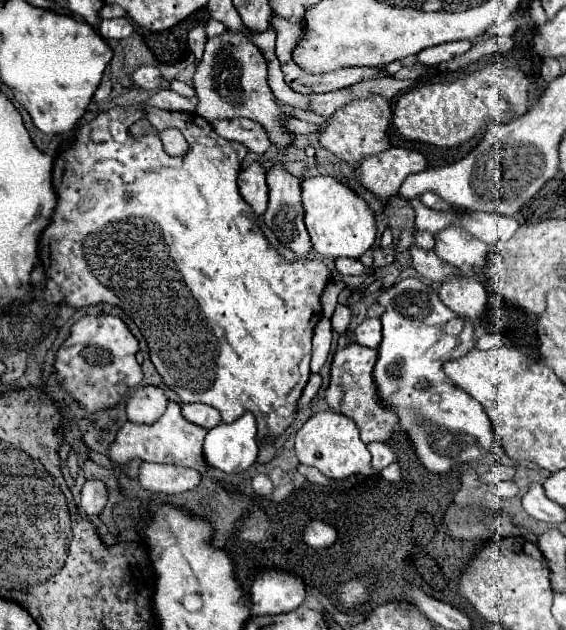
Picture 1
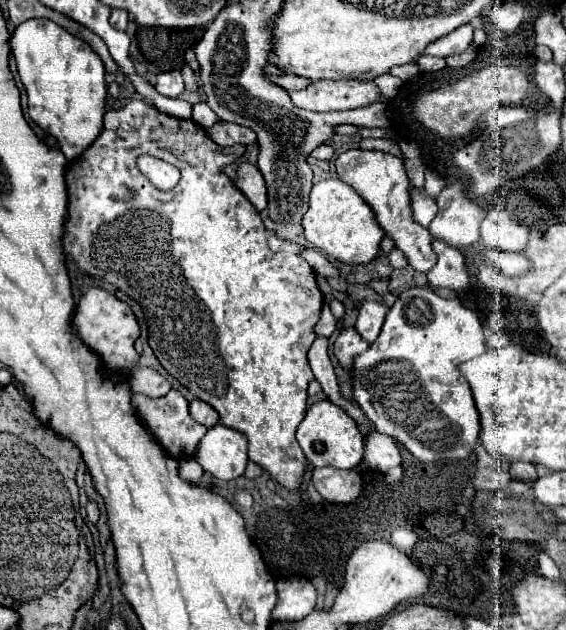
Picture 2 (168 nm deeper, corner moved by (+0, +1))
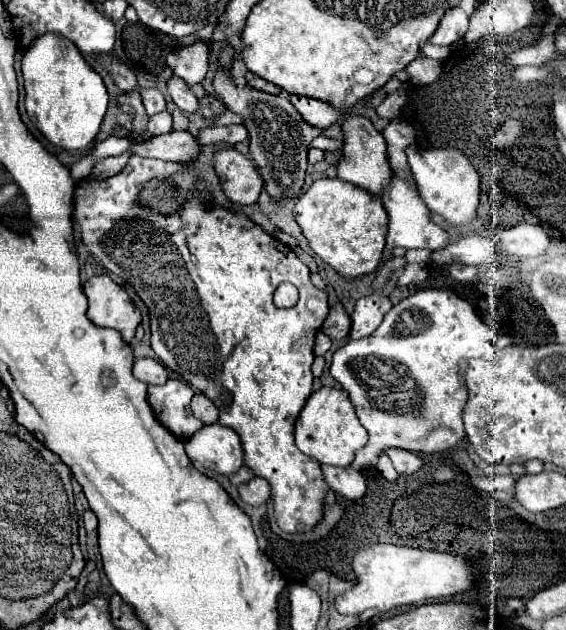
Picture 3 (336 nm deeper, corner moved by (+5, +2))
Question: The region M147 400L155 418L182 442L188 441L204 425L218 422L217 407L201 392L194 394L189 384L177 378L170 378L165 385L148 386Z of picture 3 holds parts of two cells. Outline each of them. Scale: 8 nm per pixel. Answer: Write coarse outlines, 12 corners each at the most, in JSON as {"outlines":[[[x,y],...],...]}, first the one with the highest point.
{"outlines":[[[170,378],[148,386],[154,416],[182,442],[204,424],[194,417],[194,389]],[[201,392],[190,407],[204,425],[218,422],[217,407]]]}

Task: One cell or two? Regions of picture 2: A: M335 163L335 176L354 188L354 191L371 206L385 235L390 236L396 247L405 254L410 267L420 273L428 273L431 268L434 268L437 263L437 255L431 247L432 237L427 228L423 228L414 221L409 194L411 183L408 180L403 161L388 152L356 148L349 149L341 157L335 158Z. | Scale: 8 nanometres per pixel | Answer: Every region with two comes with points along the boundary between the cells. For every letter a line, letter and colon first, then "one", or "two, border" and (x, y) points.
A: one

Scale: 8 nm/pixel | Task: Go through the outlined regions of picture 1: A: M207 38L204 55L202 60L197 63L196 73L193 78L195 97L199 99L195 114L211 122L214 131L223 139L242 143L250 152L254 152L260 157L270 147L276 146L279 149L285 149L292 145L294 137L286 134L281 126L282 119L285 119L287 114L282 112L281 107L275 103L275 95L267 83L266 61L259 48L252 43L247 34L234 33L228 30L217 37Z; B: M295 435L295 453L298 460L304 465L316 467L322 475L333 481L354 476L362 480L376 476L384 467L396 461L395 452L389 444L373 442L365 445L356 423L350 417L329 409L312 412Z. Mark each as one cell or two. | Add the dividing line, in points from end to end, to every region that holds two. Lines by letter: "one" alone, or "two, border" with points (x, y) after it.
A: two, border (211, 122), (216, 118), (227, 118), (230, 116), (250, 118), (266, 131), (275, 145)
B: two, border (367, 445), (366, 448), (370, 454), (370, 464), (377, 473)

